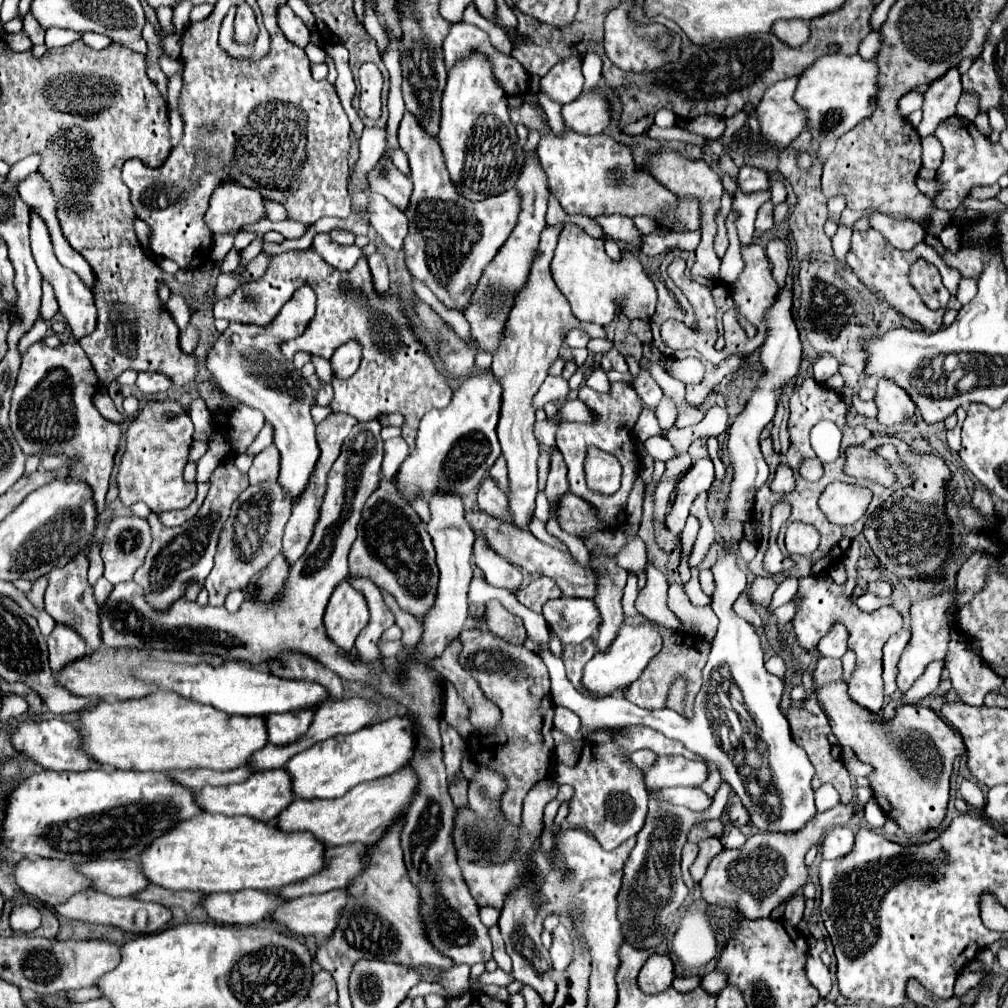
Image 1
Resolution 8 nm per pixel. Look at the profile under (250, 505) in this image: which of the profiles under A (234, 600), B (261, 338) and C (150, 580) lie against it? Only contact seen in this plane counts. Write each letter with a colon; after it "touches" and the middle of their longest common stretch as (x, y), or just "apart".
A: touches (230, 592)
B: touches (285, 490)
C: touches (221, 531)

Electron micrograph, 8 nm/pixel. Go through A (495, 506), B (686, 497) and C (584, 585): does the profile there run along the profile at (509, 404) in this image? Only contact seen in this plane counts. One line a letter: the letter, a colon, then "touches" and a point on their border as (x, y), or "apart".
A: touches (509, 510)
B: apart
C: touches (519, 526)

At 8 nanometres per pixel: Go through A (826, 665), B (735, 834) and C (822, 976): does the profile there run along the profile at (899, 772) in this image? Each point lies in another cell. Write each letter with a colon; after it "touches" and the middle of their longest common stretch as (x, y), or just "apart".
A: touches (828, 683)
B: apart
C: apart

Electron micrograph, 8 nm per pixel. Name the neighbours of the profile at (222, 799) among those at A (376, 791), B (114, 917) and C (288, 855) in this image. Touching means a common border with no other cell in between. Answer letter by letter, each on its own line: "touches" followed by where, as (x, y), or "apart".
A: touches (283, 810)
B: apart
C: touches (237, 815)

